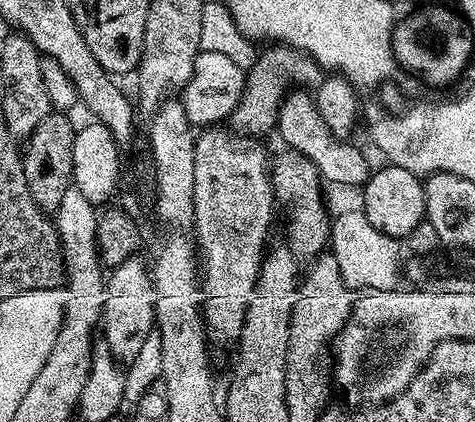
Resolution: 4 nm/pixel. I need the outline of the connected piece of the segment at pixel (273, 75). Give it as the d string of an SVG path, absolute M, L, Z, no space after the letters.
M270 44L256 56L255 63L246 74L246 84L241 100L236 104L229 118L230 128L238 134L250 138L260 138L276 128L277 118L290 85L295 82L303 89L320 87L327 78L324 68L320 67L311 55L287 44Z

